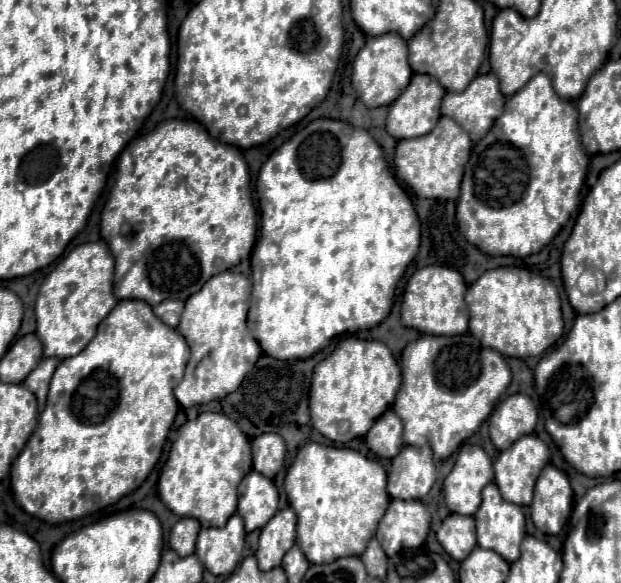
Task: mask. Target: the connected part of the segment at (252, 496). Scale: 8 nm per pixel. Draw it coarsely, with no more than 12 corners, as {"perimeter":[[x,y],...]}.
{"perimeter":[[248,472],[238,488],[246,532],[278,510],[270,478]]}

